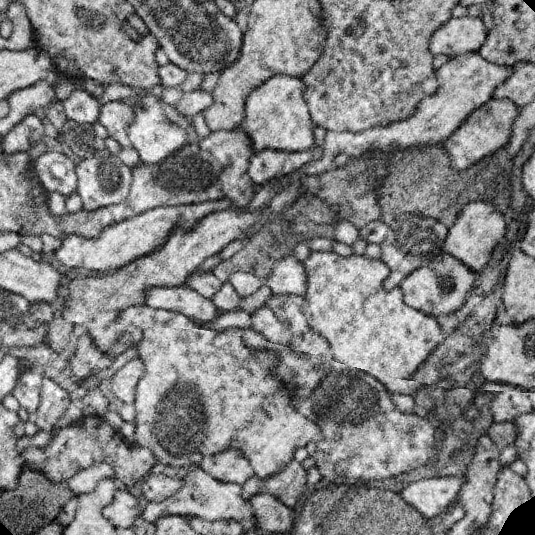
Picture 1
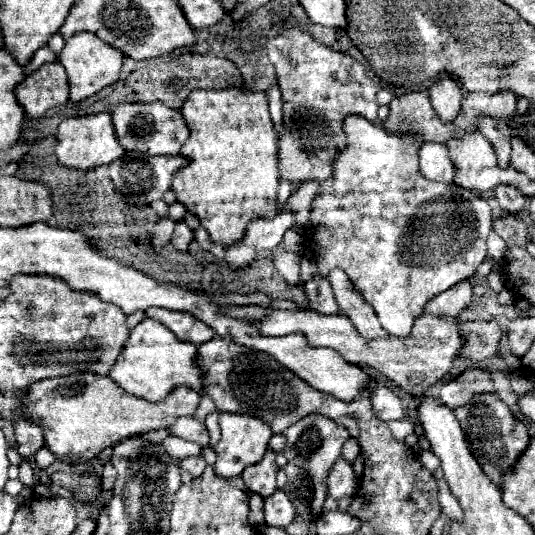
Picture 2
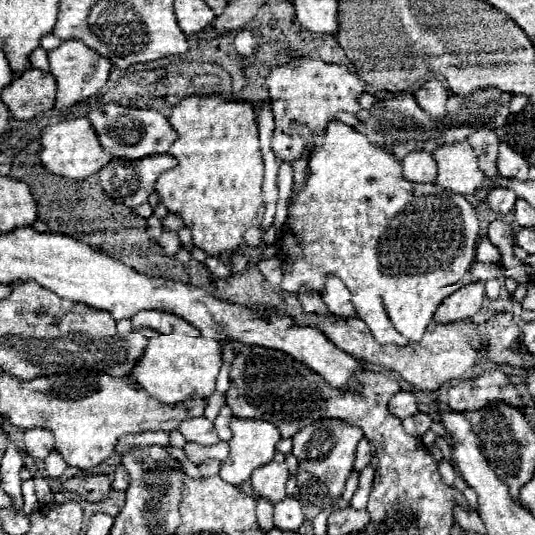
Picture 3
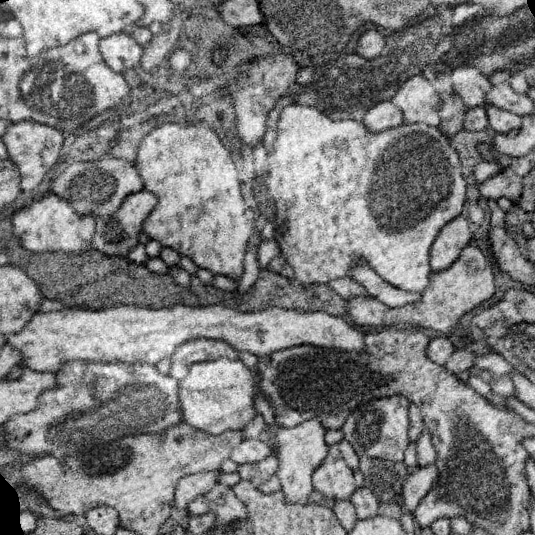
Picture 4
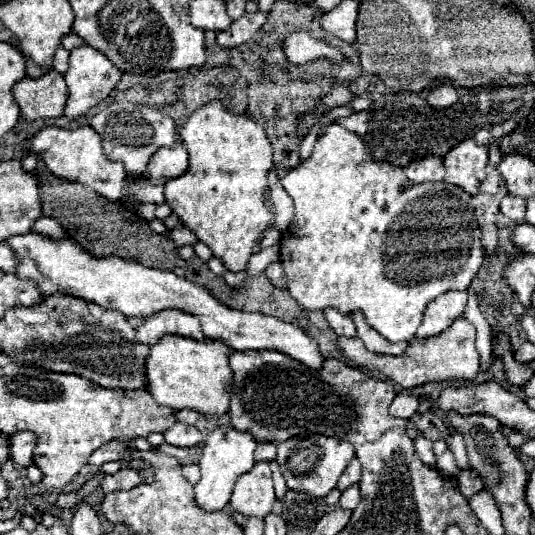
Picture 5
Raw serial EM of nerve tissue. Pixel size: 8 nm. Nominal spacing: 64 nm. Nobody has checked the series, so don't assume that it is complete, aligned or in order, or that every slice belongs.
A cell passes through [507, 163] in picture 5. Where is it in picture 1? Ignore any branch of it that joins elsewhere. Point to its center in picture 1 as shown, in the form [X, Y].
[173, 527]

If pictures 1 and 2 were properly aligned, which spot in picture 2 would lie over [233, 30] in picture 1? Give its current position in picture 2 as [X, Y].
[118, 452]

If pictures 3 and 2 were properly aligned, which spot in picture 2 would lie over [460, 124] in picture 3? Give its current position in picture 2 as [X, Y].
[472, 122]

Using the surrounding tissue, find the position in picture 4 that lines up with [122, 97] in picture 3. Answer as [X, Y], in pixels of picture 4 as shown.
[81, 154]

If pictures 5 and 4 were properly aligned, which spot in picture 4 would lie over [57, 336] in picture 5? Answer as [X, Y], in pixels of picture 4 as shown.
[95, 406]

